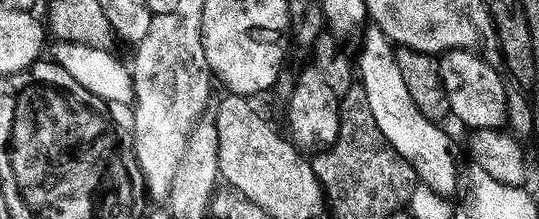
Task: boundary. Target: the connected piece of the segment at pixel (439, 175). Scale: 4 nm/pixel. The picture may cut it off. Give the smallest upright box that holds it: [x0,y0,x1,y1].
[358,28,456,195]

